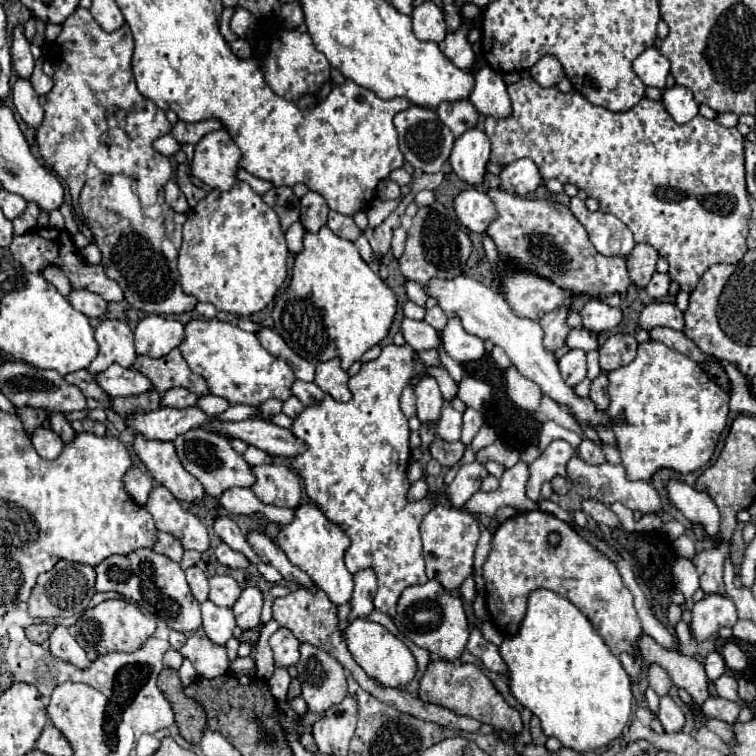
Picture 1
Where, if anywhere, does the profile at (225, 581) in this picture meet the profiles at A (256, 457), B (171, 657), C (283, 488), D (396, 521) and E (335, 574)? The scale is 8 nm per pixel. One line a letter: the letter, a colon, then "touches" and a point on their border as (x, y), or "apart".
A: apart
B: apart
C: apart
D: apart
E: apart

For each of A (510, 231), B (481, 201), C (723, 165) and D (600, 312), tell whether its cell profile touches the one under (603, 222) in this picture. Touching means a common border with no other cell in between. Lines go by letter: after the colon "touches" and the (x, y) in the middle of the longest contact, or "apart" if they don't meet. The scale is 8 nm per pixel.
A: touches (589, 239)
B: apart
C: touches (621, 222)
D: apart

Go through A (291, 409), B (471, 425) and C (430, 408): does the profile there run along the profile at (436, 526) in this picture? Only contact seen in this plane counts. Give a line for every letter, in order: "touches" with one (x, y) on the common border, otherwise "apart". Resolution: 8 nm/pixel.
A: apart
B: apart
C: apart

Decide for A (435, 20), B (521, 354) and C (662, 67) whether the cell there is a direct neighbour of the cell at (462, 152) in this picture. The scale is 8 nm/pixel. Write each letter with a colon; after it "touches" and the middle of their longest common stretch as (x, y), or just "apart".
A: apart
B: apart
C: apart

